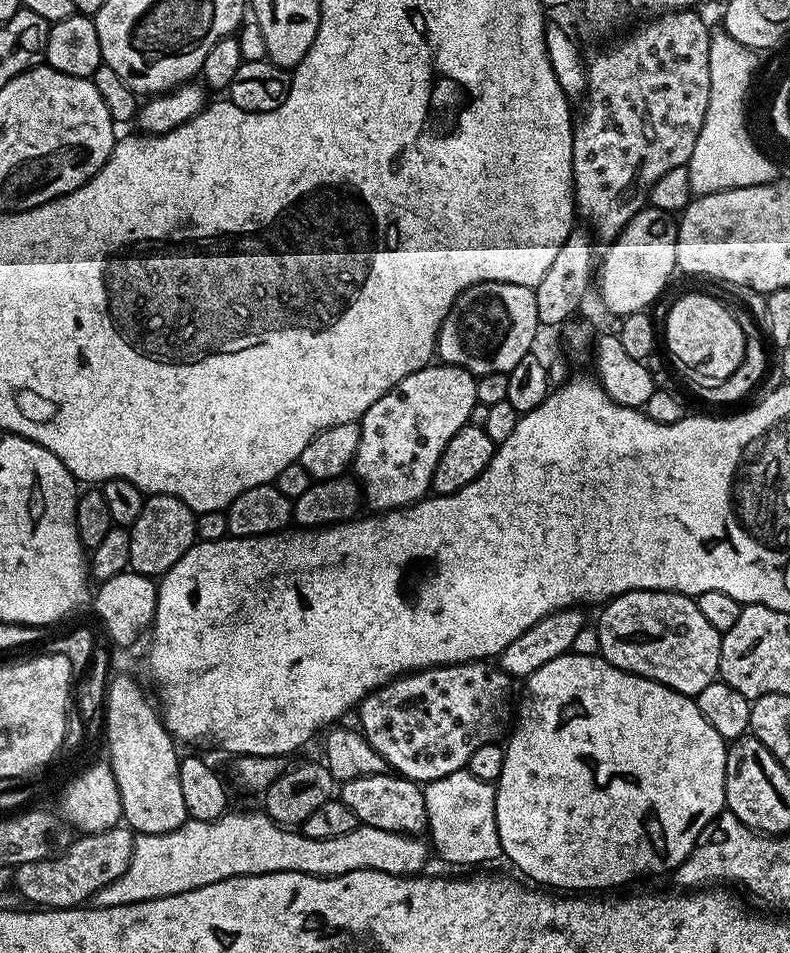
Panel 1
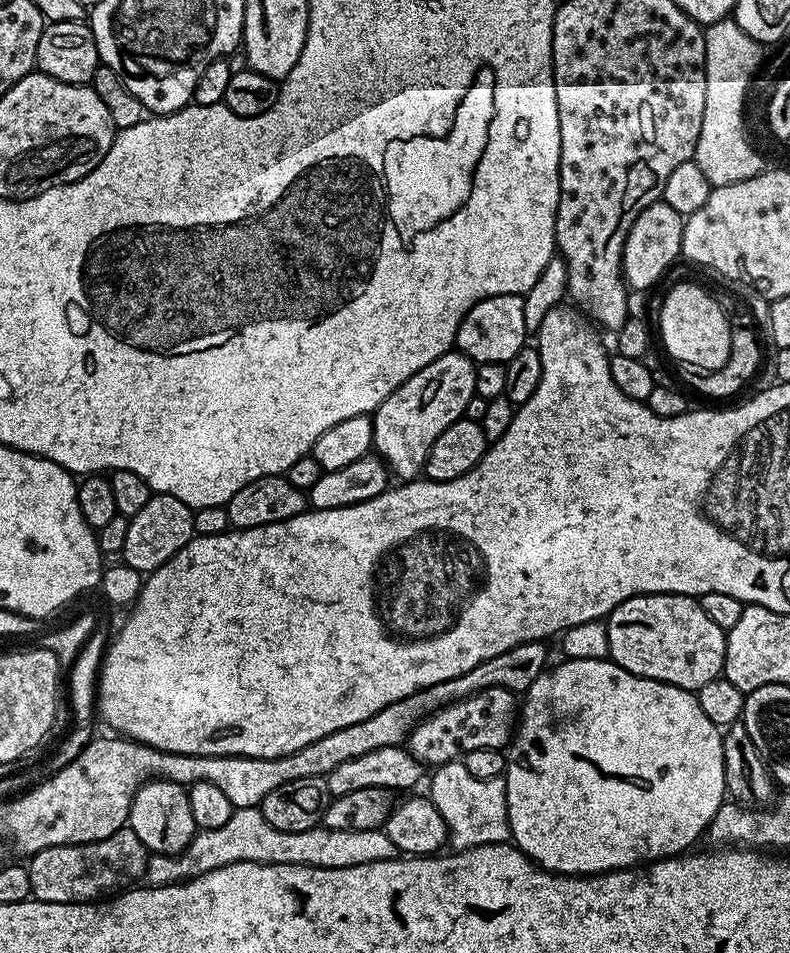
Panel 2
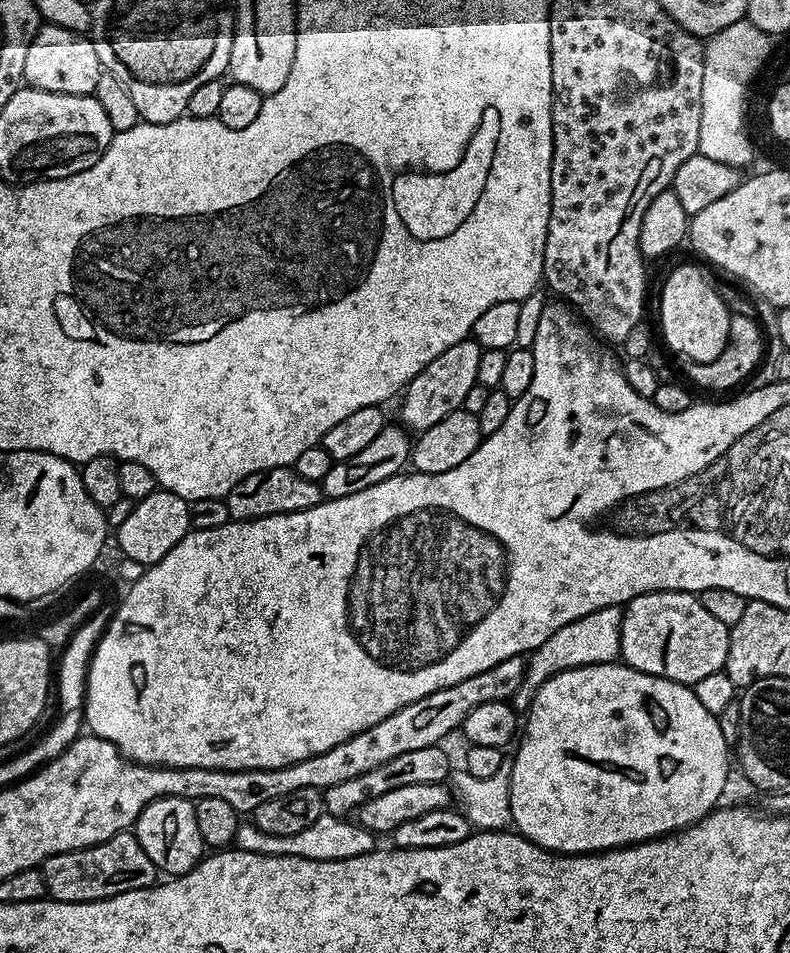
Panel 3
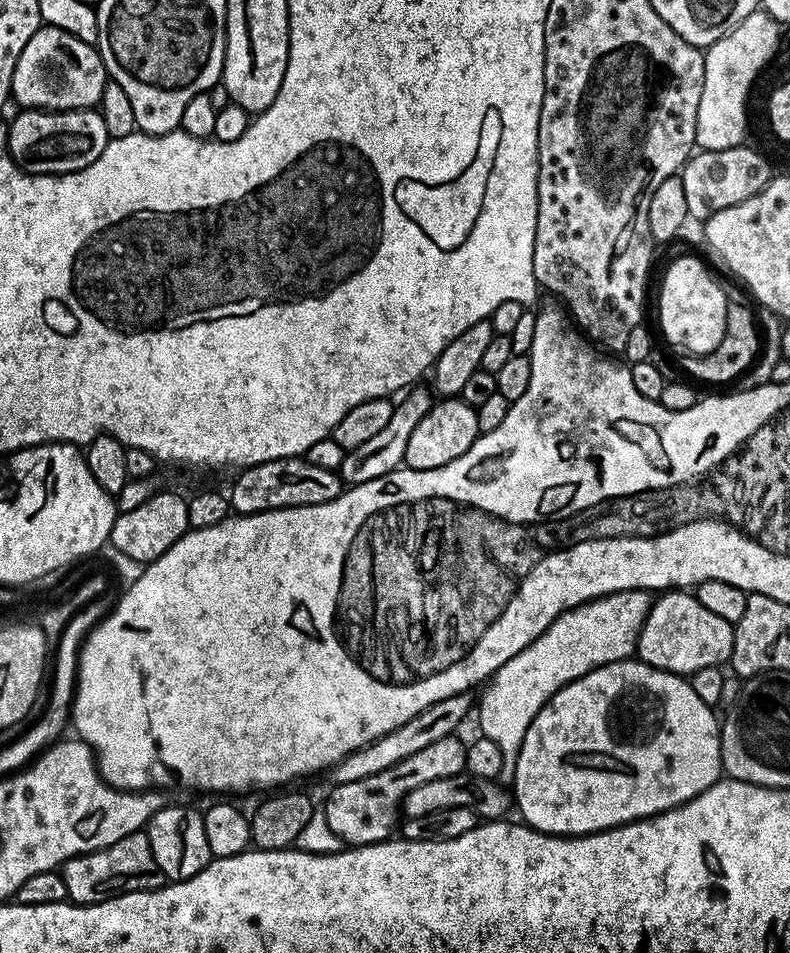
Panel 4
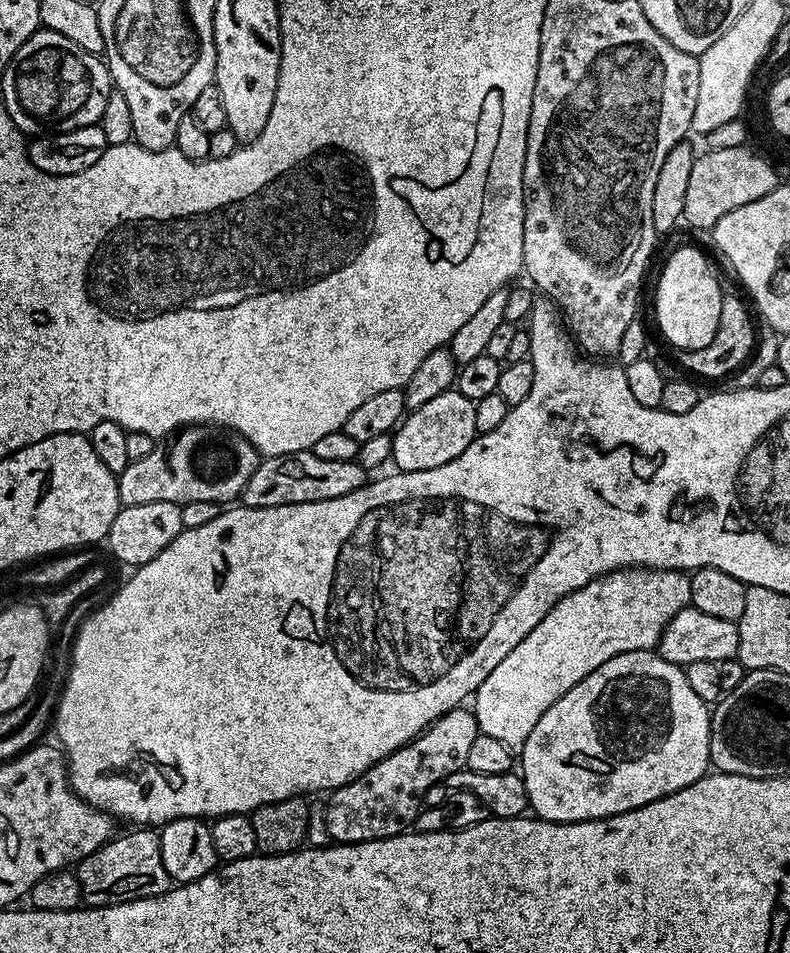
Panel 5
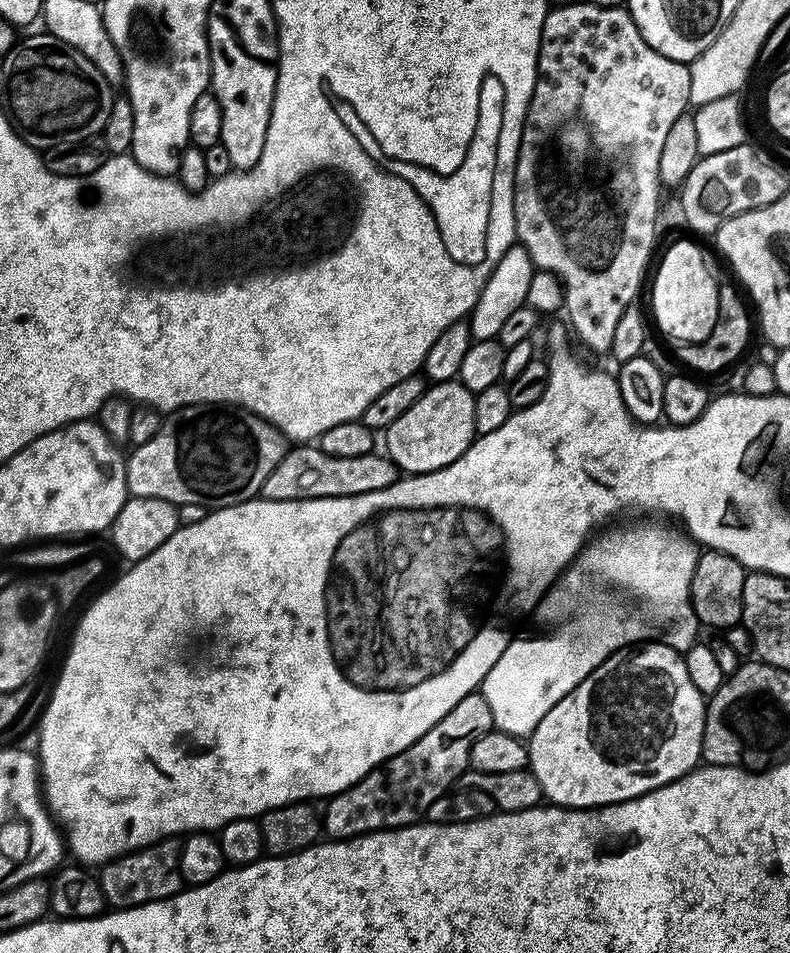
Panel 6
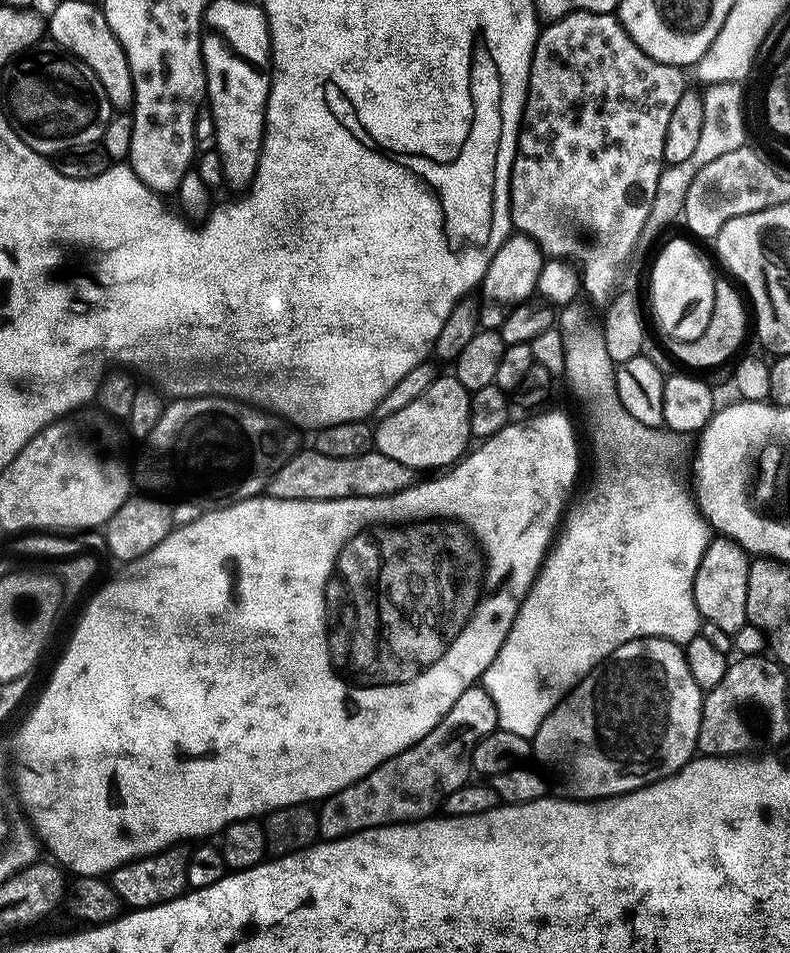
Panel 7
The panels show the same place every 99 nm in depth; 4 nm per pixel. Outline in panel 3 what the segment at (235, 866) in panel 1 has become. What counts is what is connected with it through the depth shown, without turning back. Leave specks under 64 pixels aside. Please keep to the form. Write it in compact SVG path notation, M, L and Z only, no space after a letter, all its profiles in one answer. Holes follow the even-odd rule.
M322 815L314 826L293 836L271 836L258 830L251 822L241 823L234 841L235 847L243 852L257 852L263 856L305 856L311 860L345 860L358 854L366 854L377 847L377 833L366 830L361 824L348 818Z

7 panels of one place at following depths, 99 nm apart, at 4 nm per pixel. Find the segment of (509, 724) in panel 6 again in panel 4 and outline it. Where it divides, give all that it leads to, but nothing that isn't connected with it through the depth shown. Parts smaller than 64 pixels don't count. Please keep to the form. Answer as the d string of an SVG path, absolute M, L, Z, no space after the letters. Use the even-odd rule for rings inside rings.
M639 588L599 596L597 600L571 608L560 615L539 638L530 642L526 650L514 654L510 662L490 677L483 689L484 697L478 700L479 731L496 740L498 750L502 750L504 761L497 776L499 783L508 786L515 781L522 738L526 738L530 722L534 722L538 710L542 710L550 697L590 670L629 659L635 653L636 640L653 603L653 597Z

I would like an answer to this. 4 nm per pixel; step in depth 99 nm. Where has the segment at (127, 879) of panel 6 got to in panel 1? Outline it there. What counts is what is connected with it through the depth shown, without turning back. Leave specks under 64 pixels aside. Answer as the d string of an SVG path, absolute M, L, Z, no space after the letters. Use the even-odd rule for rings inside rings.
M117 826L81 835L67 850L51 860L18 864L14 868L14 888L29 905L44 908L78 908L87 905L98 890L110 886L130 866L136 836L131 828Z

